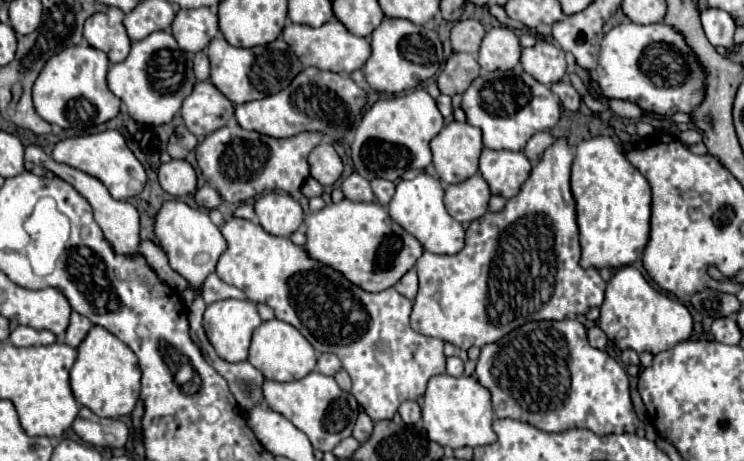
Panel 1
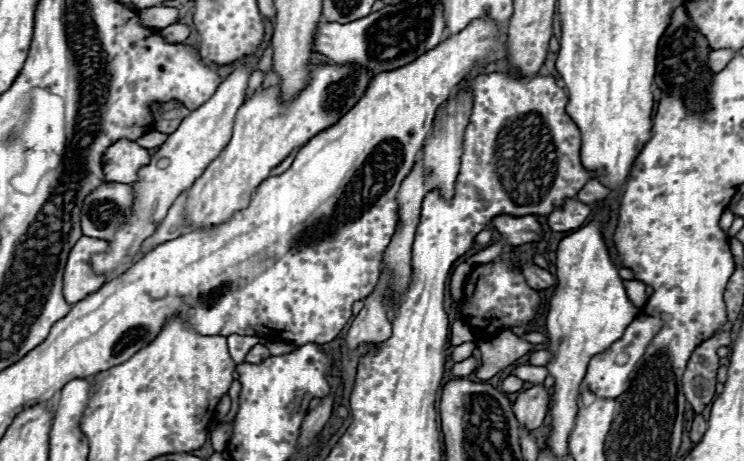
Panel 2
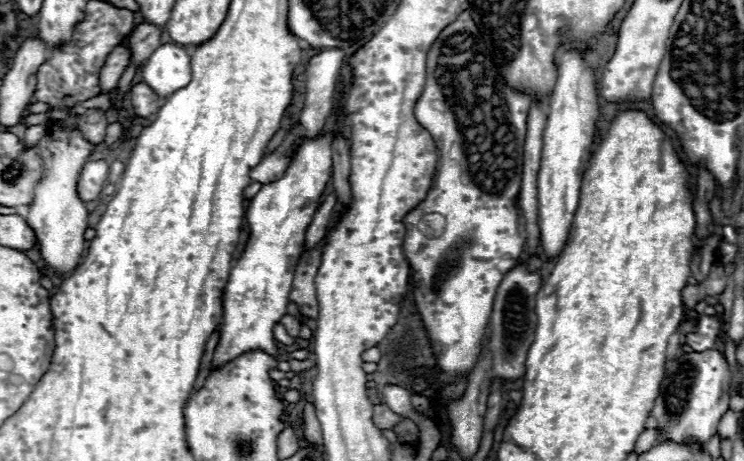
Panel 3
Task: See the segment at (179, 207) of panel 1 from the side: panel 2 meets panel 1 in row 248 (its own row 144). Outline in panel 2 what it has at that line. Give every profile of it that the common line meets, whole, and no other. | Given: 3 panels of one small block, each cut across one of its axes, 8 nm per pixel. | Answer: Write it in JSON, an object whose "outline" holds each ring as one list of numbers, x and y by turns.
{"outline":[[238,64,226,80,218,86,218,90,190,116,186,116,176,132,168,136,164,146,158,148,156,154,152,154,152,160,148,166,140,168,138,176,140,180,134,182,136,190,136,202,132,210,128,212,128,222,120,226,116,232,116,238,110,242,110,252,94,254,92,256,92,270,96,274,108,274,108,280,124,274,132,266,134,254,138,254,140,244,156,230,156,224,166,216,168,208,174,204,174,200,188,190,198,176,202,176,204,168,218,156,218,152,228,144,232,136,232,126,238,108,244,104,244,96,248,90,248,78,252,74,250,64]]}

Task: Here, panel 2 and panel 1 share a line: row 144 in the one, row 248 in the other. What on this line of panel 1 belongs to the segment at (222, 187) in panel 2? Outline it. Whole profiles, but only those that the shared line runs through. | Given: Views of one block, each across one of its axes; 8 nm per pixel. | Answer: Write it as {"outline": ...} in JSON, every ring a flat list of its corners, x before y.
{"outline":[[232,216,220,230,228,248,216,264,216,274,244,290,248,300,274,308,276,318,298,328,314,350,336,354,352,378,350,394,374,422,390,420,400,402,424,394,430,376,444,374,444,342,410,328,412,302,394,288,378,294,364,292,336,270,312,262,290,238,272,236,252,220]]}

